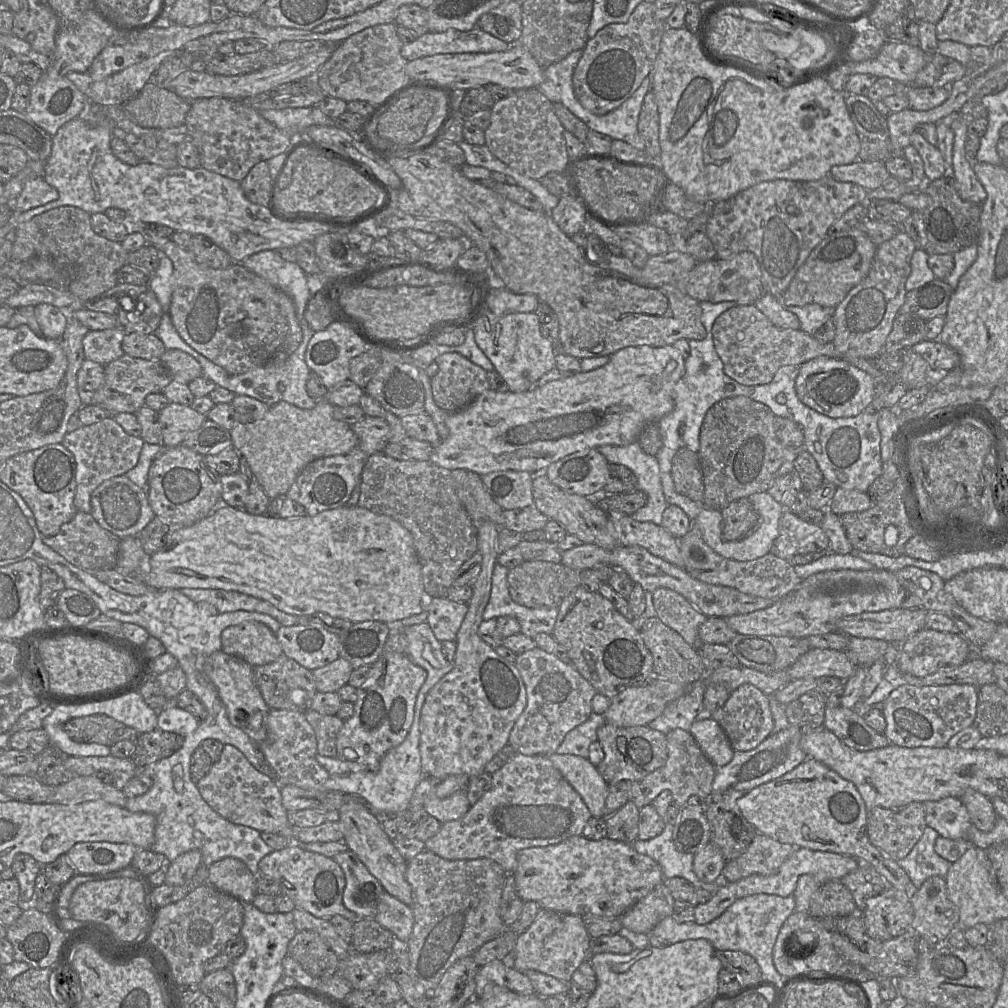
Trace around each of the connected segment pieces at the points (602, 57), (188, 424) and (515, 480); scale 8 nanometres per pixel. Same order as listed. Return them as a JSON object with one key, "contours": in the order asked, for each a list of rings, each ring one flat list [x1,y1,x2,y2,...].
{"contours":[[[642,1,626,23,612,23,588,39,573,72,573,89,579,103,595,115,618,108,650,76,660,50,666,21,655,18,654,3]],[[169,403,158,412,162,429,162,446,172,448,183,444,184,439,199,429,207,416,196,412,192,407]],[[499,470,484,474,481,480,492,499,503,509,533,505,533,474,517,470]]]}

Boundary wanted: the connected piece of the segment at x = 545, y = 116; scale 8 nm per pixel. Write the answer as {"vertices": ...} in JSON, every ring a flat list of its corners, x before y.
{"vertices":[[536,88,514,90,507,98,494,103,490,125,484,131,485,145,497,159,512,169,539,180,550,172,564,173,569,161,564,131,553,104]]}

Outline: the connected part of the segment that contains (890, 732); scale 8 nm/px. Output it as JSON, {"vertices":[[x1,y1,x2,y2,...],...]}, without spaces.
{"vertices":[[900,683,883,704,884,736,901,747,943,748,956,733,974,725,977,688,972,685,916,686]]}

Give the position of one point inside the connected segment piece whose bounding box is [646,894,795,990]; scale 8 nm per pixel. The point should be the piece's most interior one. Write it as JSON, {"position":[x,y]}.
{"position":[751,924]}

